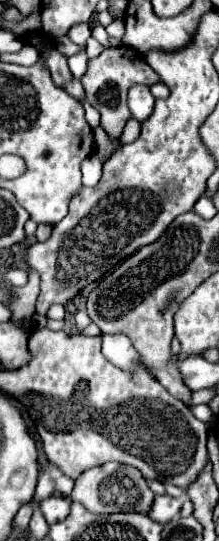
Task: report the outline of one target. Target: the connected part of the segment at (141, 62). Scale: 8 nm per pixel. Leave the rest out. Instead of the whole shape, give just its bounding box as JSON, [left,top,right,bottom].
[81,45,161,139]

